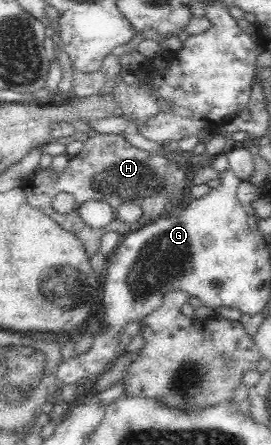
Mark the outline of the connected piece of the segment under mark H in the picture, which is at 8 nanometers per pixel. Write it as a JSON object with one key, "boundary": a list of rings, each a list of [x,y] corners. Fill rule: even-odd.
{"boundary":[[[91,134],[84,142],[84,146],[77,155],[69,159],[69,164],[60,176],[56,175],[53,167],[43,169],[35,168],[23,181],[21,188],[26,193],[29,205],[38,207],[40,199],[47,203],[58,193],[69,193],[75,199],[75,209],[71,213],[57,213],[57,211],[41,211],[56,221],[63,229],[74,233],[87,252],[87,258],[91,259],[96,249],[100,247],[101,236],[109,231],[115,231],[124,235],[154,221],[161,220],[178,208],[188,204],[187,192],[190,187],[190,175],[188,170],[181,168],[165,155],[155,152],[148,153],[129,144],[119,134]],[[84,201],[106,201],[113,208],[114,217],[109,225],[101,229],[89,227],[79,215],[78,207]],[[124,201],[133,202],[143,208],[143,215],[132,224],[123,223],[117,216],[118,205]]]}

